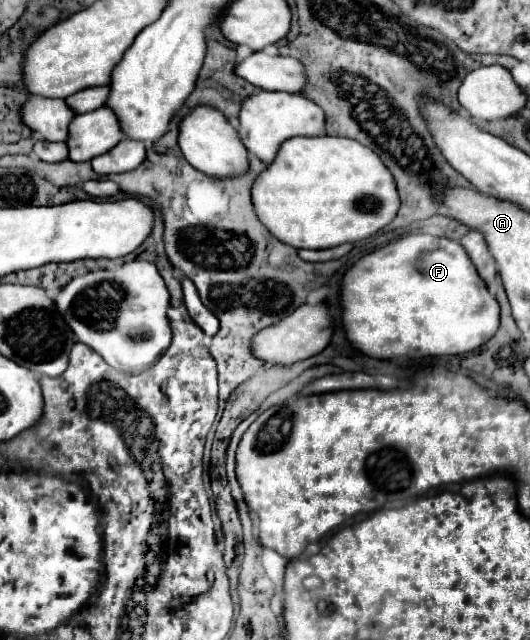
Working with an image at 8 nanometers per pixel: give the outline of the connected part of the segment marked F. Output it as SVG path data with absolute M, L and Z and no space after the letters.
M425 234L403 236L361 256L341 276L339 304L347 342L377 360L471 352L499 328L499 304L479 282L463 246Z

